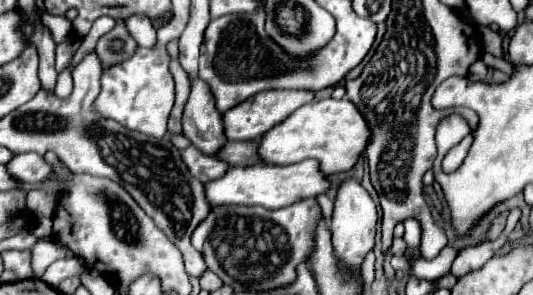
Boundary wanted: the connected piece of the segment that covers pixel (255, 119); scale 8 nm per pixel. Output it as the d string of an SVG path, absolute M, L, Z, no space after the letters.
M266 90L266 92L260 92L254 98L248 98L246 102L224 112L226 136L230 140L260 140L262 134L266 134L272 126L284 122L294 110L298 110L298 106L304 106L306 102L312 102L312 100L314 100L314 92L308 92L308 90Z

